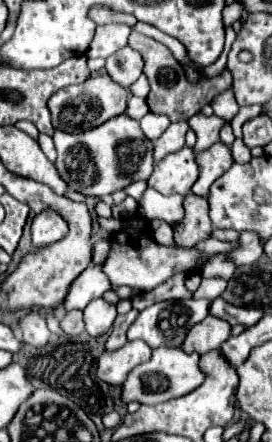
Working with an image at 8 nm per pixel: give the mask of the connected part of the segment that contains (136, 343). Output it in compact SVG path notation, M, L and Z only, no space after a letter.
M132 340L126 342L122 348L114 350L114 352L104 352L98 360L98 376L108 382L108 384L122 384L128 374L148 362L152 356L152 348L146 342L140 340Z

